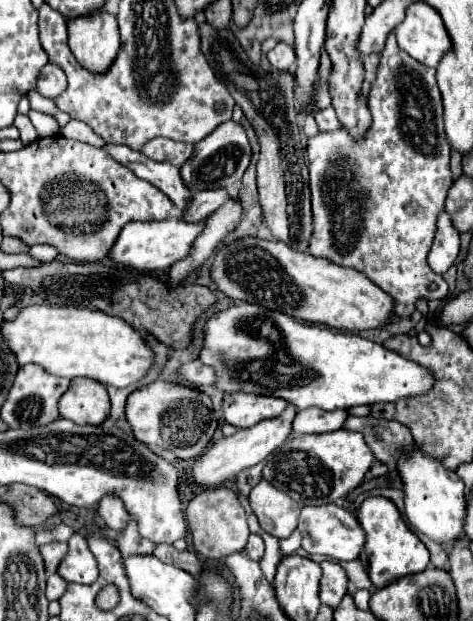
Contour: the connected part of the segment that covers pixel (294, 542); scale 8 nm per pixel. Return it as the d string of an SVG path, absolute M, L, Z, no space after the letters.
M295 529L287 539L279 539L279 549L281 549L281 555L293 555L297 549L301 547L301 537L299 537L299 531Z

